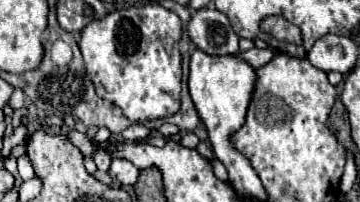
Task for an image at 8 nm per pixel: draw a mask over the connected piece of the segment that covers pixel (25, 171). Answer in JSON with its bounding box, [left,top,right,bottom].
[18,155,34,181]

